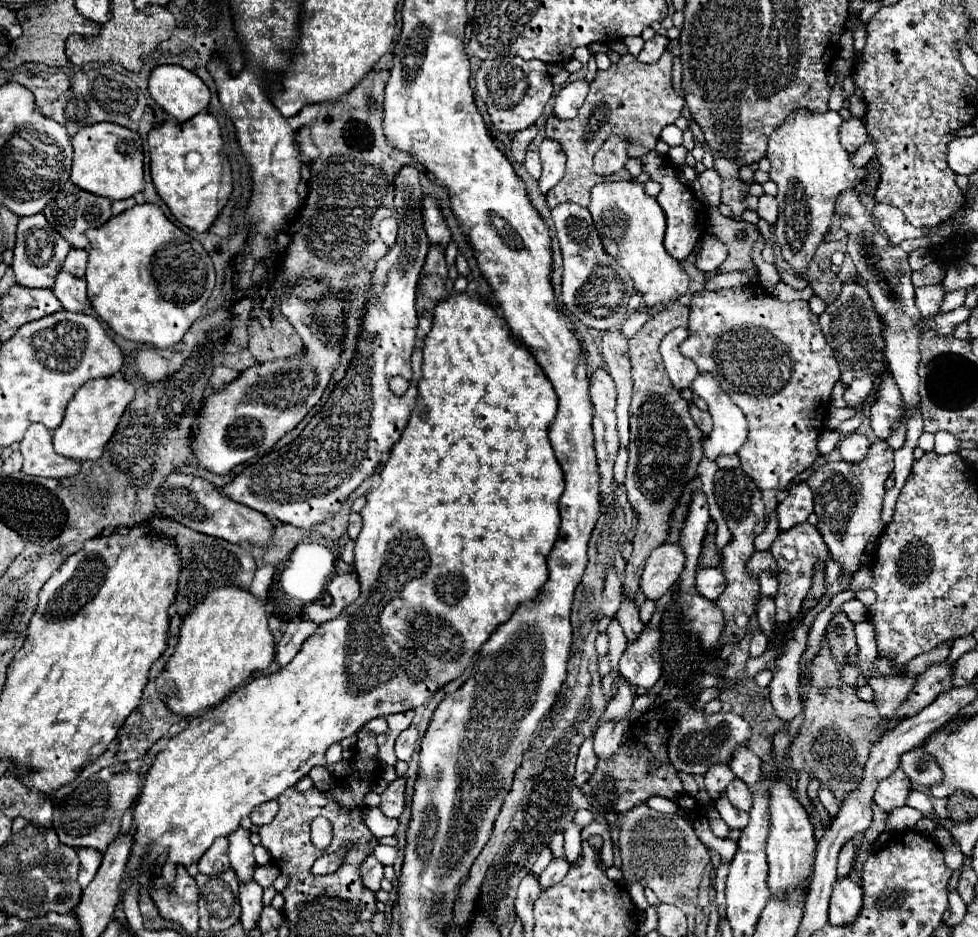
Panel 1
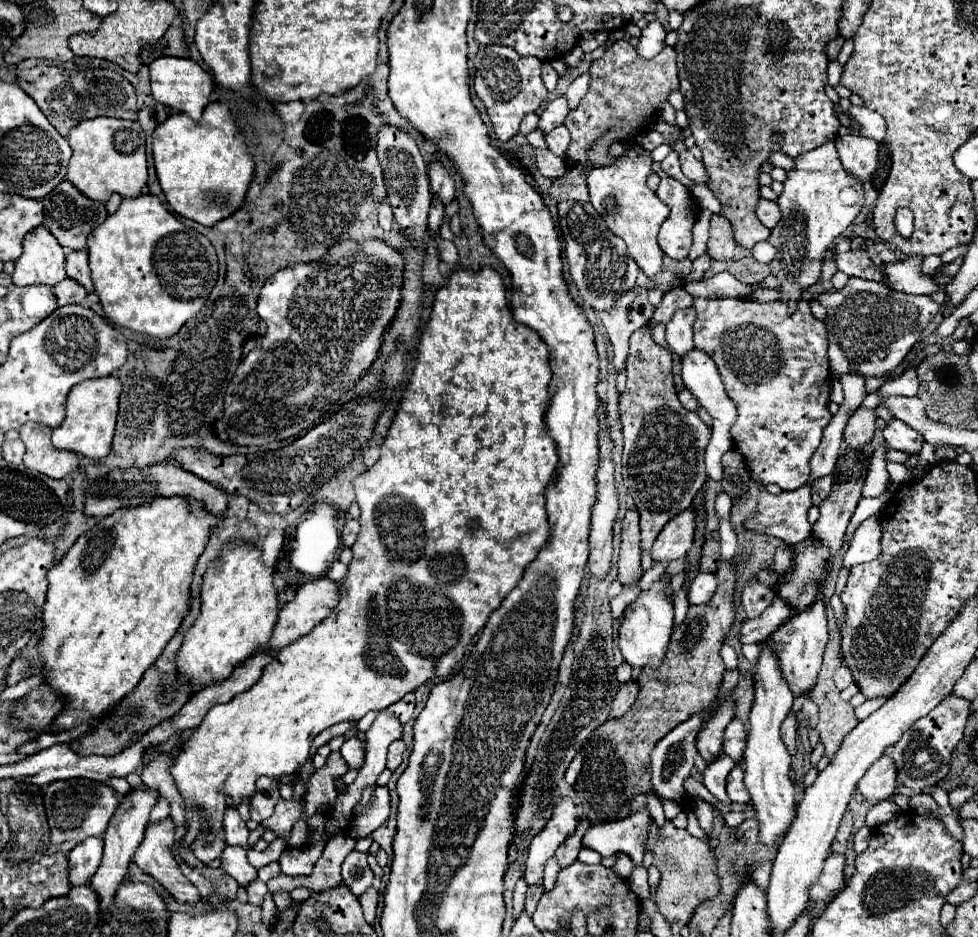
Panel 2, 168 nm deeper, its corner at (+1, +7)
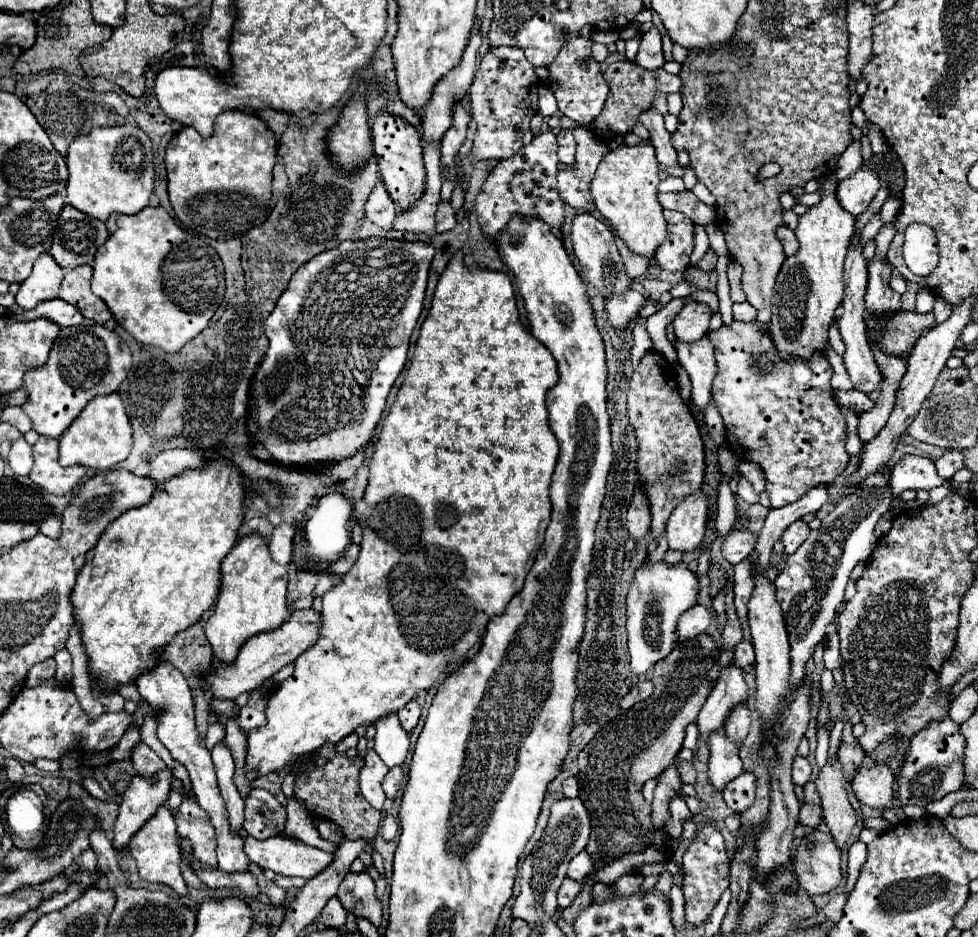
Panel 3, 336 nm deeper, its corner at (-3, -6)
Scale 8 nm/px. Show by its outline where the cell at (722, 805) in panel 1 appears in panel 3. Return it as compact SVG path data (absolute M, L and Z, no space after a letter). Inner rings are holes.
M723 728L715 730L709 736L709 778L717 790L723 790L727 782L737 778L743 772L743 762L739 758L739 746L731 742Z

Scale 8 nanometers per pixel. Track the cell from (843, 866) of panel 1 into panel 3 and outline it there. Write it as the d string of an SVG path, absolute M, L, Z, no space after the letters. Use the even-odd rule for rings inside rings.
M831 756L821 768L815 786L821 796L823 820L841 848L847 842L851 828L857 822L857 816L847 800L847 780L837 756Z

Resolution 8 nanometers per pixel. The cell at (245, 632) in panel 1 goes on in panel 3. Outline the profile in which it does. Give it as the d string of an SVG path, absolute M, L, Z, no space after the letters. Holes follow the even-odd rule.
M259 534L243 536L221 564L223 584L215 610L207 620L205 634L213 654L221 662L233 662L239 648L253 634L273 630L289 618L287 608L287 568L277 564L269 554L269 542Z

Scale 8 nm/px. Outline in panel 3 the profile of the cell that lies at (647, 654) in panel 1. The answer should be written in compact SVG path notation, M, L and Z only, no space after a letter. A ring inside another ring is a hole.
M645 560L639 568L635 568L633 582L627 592L627 636L633 674L645 674L651 666L655 666L673 650L677 618L693 608L697 604L697 598L697 576L689 570L685 562L667 564L663 560Z

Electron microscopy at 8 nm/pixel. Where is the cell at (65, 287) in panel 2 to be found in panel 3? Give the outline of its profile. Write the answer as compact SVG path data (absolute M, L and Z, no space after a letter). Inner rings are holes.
M53 298L53 300L47 300L47 302L41 302L37 304L35 308L31 310L23 310L21 306L13 304L9 308L9 314L15 318L15 320L37 320L37 318L47 318L51 322L55 322L59 328L67 328L67 326L77 326L83 322L81 318L81 312L75 308L75 306L69 306L67 302L61 302L59 298Z

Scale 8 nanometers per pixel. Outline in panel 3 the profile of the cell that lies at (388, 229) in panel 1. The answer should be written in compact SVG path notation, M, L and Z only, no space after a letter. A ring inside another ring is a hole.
M381 176L377 178L377 184L373 188L373 192L367 198L365 204L365 216L367 220L371 220L373 224L381 226L383 230L391 230L393 228L393 218L395 218L395 204L381 180Z

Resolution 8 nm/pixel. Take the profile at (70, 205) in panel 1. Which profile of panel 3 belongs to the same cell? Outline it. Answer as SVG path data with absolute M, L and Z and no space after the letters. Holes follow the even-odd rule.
M65 206L57 222L49 254L61 268L75 268L89 264L95 258L97 248L105 244L107 238L109 232L103 222L93 220L71 206Z

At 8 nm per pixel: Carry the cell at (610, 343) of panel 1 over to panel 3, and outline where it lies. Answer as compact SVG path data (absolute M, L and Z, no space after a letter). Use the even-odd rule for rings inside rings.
M629 288L625 292L613 292L605 302L609 324L619 334L625 334L625 326L629 324L631 318L637 316L637 310L643 308L645 302L647 302L645 296L639 290L633 290L633 288Z

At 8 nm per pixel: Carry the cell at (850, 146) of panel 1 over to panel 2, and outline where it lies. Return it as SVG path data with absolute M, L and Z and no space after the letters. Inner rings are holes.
M843 135L837 137L837 151L843 161L843 167L849 173L857 173L861 181L869 179L877 169L877 149L879 143L863 139L859 135Z

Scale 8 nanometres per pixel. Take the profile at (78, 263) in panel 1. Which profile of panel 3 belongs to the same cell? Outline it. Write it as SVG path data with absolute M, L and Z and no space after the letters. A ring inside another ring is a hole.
M89 264L77 266L73 270L65 270L59 298L77 306L87 320L91 320L95 324L105 324L113 318L113 314L107 308L107 304L91 292L89 278L91 278L91 266Z

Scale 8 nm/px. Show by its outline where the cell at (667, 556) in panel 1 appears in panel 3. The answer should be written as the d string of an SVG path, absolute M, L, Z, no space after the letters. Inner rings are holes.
M697 490L689 494L689 498L683 498L667 522L667 538L671 550L695 550L703 536L705 536L705 524L707 524L707 496L703 490Z

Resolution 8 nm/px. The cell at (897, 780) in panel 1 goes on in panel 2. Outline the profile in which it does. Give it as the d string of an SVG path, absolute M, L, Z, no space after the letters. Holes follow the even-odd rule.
M887 755L877 759L857 785L857 789L873 803L891 799L895 787L897 787L897 769L893 765L893 759Z

